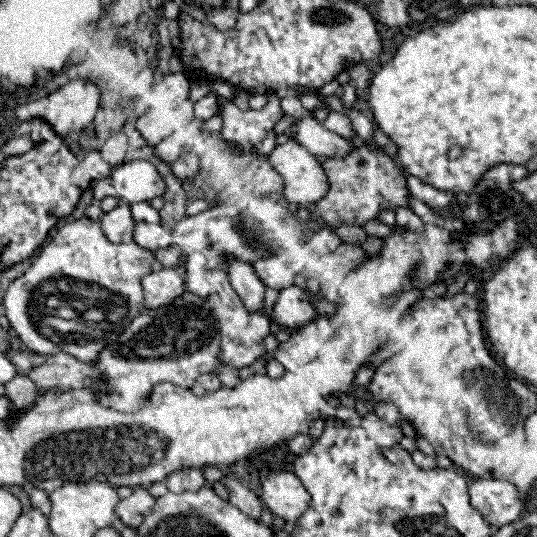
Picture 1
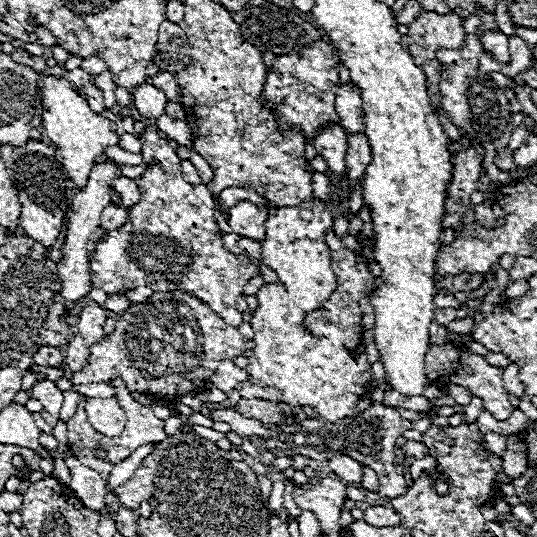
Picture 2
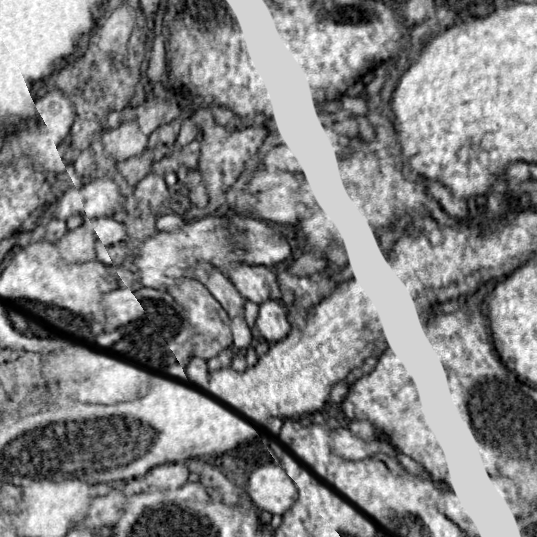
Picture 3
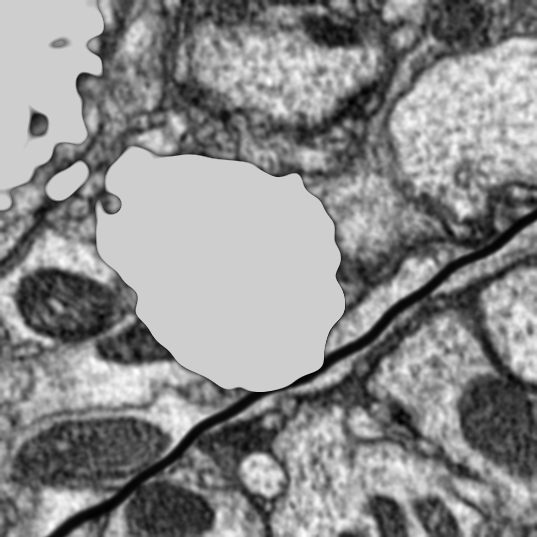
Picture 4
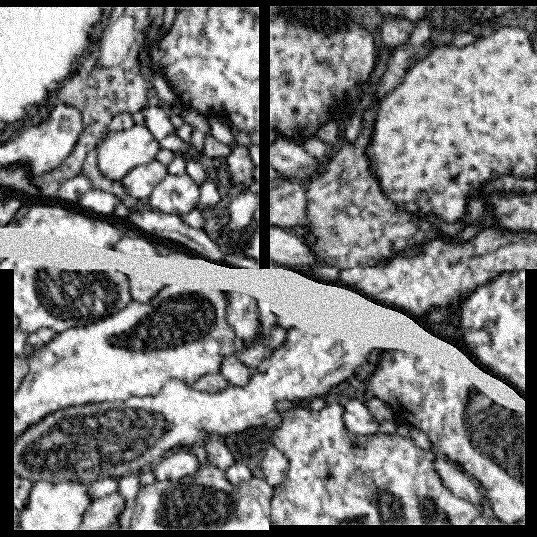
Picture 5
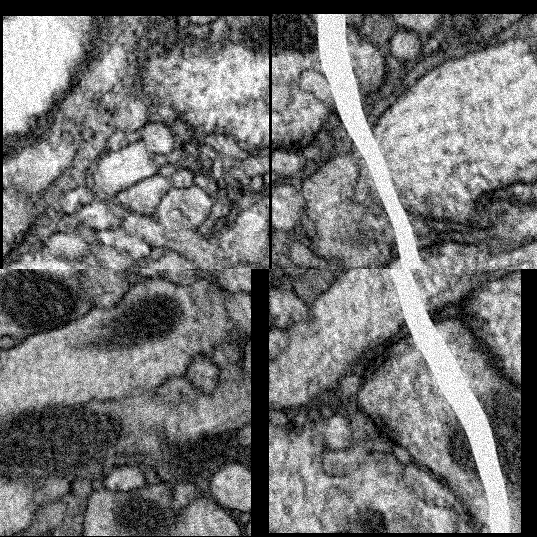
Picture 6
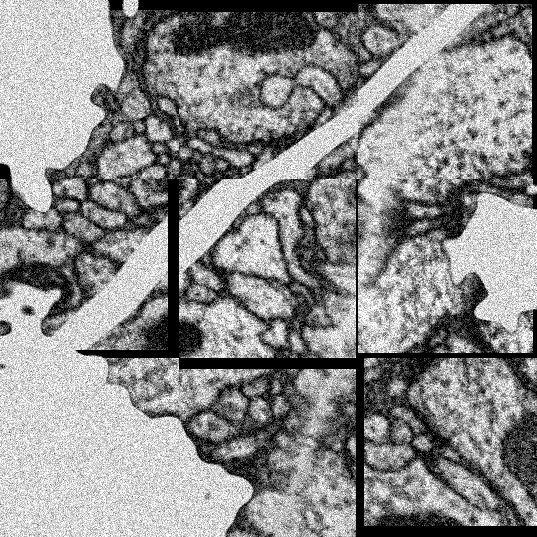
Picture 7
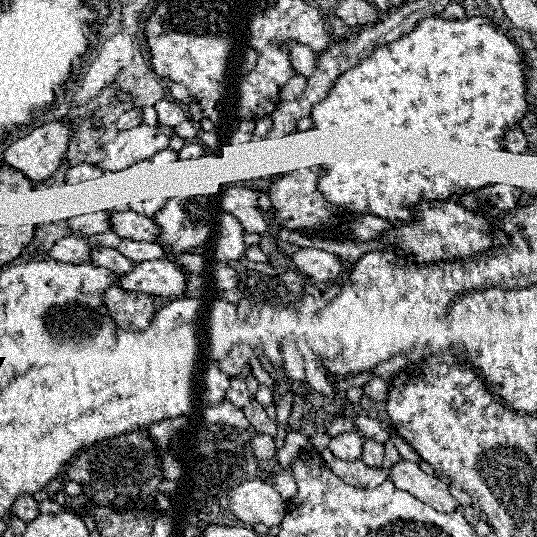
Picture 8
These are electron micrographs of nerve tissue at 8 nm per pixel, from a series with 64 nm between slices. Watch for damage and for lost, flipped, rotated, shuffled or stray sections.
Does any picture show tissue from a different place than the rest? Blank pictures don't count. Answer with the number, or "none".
2

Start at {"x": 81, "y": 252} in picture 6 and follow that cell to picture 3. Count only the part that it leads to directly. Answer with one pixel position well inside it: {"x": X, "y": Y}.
{"x": 78, "y": 246}

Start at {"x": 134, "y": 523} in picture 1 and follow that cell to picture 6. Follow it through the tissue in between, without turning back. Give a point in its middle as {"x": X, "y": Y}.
{"x": 47, "y": 518}

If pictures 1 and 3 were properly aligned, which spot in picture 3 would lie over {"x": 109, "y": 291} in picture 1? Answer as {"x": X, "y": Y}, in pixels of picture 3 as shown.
{"x": 71, "y": 311}

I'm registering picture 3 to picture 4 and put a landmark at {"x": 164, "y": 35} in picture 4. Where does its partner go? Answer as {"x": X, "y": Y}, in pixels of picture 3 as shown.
{"x": 140, "y": 31}

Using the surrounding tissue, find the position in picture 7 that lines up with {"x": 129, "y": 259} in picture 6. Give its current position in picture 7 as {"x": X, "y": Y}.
{"x": 105, "y": 228}

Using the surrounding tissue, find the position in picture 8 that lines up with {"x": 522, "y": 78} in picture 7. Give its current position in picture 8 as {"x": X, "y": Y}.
{"x": 498, "y": 51}

